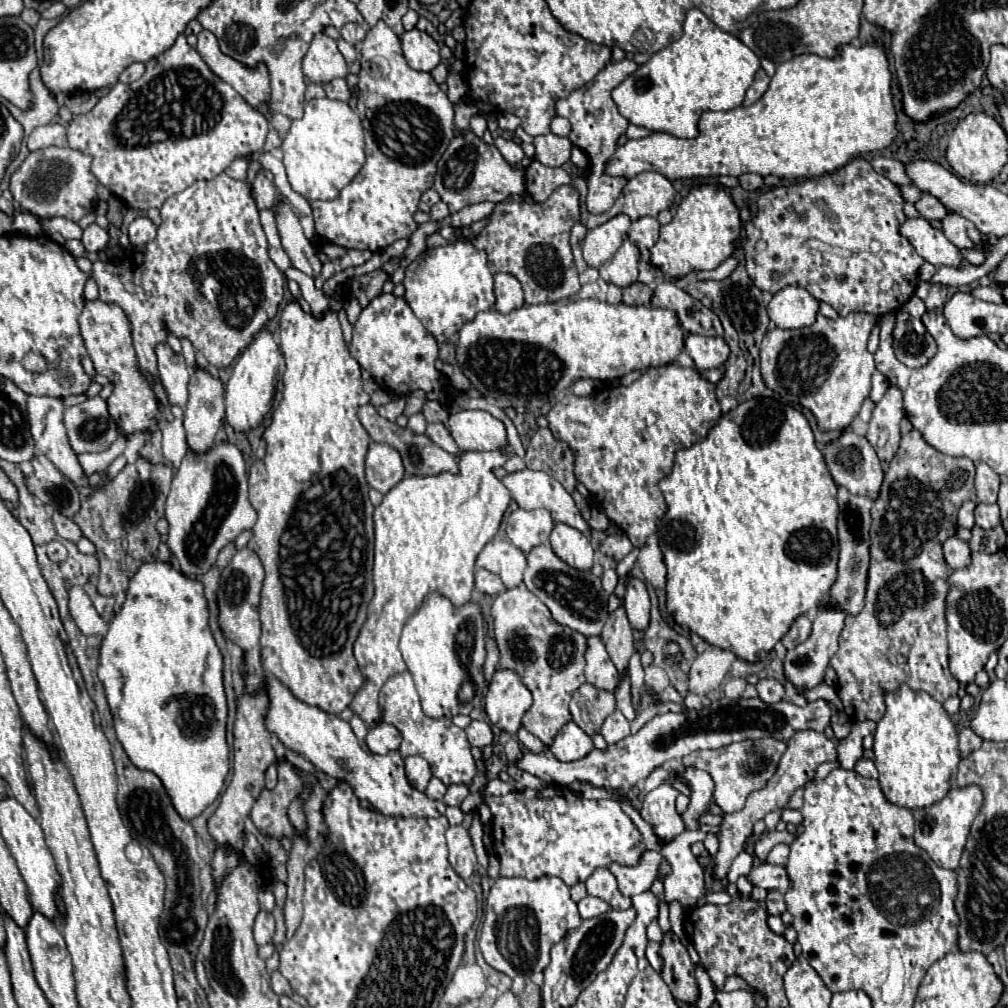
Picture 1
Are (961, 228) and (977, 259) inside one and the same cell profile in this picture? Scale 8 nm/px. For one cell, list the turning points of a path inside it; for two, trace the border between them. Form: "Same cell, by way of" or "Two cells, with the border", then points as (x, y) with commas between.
Two cells, with the border (961, 250), (968, 248), (980, 248), (983, 246)

